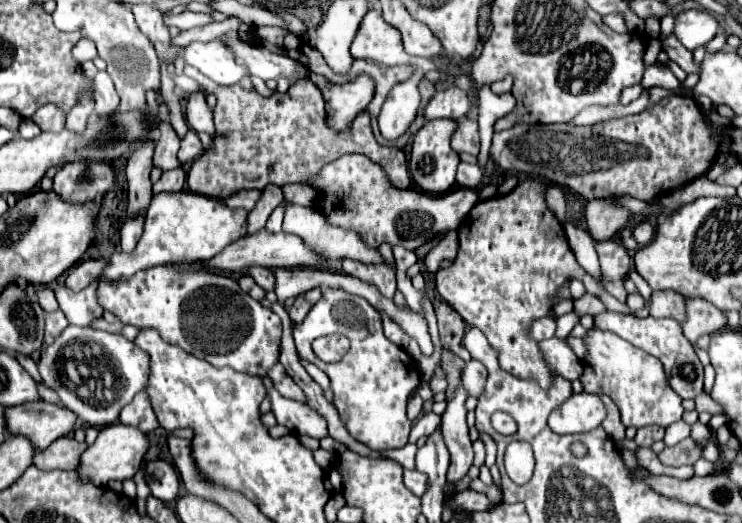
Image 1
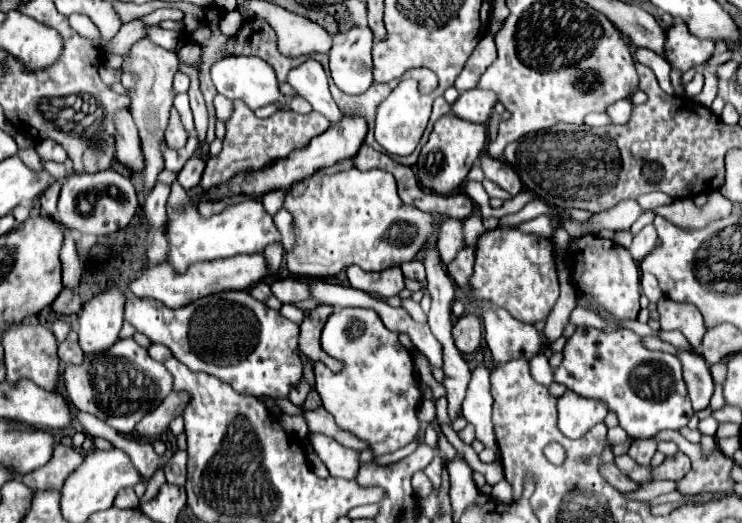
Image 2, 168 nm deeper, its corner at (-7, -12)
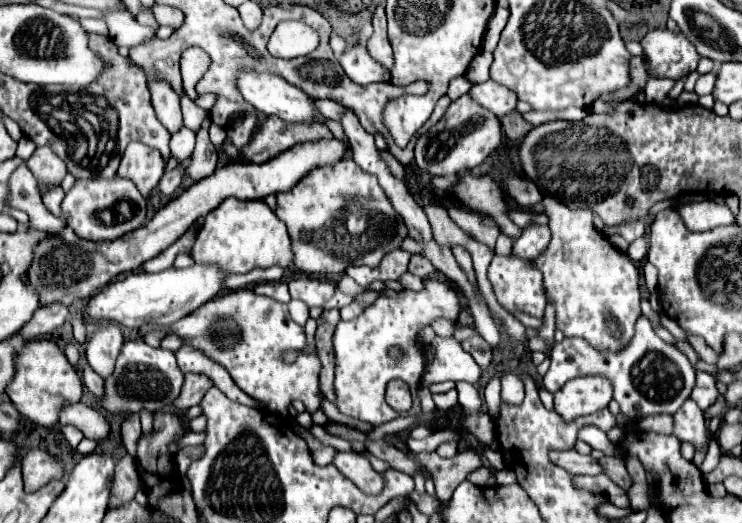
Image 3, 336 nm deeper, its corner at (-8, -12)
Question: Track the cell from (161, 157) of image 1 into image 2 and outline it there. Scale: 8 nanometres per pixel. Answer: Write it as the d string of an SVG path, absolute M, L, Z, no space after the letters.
M171 108L169 124L167 124L167 130L165 130L165 140L167 140L167 144L169 144L171 148L179 150L179 148L183 148L183 144L187 142L187 138L189 138L189 134L185 132L185 128L183 128L183 124L181 124L179 114L175 112L175 108Z

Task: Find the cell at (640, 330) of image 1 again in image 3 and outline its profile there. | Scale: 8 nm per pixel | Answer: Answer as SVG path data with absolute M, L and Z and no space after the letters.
M702 370L696 372L696 386L694 386L690 398L692 398L702 410L706 410L710 404L716 402L718 390L716 390L716 382L714 382L712 374L702 372Z

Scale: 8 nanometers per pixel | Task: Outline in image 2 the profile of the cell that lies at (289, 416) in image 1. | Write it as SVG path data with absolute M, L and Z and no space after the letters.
M311 434L309 438L313 450L317 456L325 462L329 468L329 474L333 478L345 478L345 480L355 480L359 472L359 452L351 448L343 448L339 442L331 440L329 436L323 434Z

